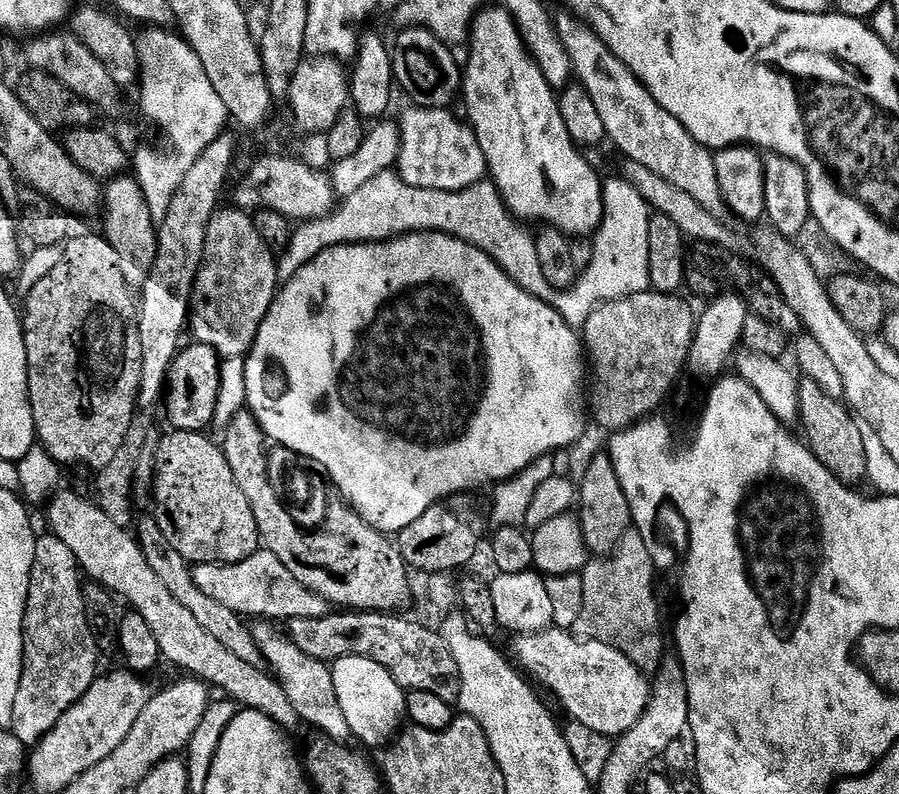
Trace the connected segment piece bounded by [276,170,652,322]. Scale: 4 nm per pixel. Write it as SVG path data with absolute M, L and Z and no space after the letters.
M389 170L370 178L362 190L343 197L342 203L332 215L324 216L321 220L309 220L301 223L292 233L290 246L284 252L279 253L276 266L277 281L286 282L302 270L318 254L322 254L325 248L342 248L349 244L378 244L395 240L400 236L410 236L419 232L442 232L446 236L455 236L457 240L465 240L473 247L486 253L498 267L508 275L516 285L531 296L547 303L551 303L560 315L567 320L579 318L586 321L593 311L605 304L625 299L638 293L649 291L649 222L652 217L651 208L640 194L628 182L622 178L617 180L608 179L603 183L603 222L593 237L594 250L590 264L586 270L581 271L570 289L557 289L546 282L542 274L542 266L538 263L538 250L533 233L523 232L521 225L517 223L508 207L504 205L504 199L500 191L491 182L481 182L469 186L461 192L436 192L426 189L416 189L408 185L397 175L395 171Z

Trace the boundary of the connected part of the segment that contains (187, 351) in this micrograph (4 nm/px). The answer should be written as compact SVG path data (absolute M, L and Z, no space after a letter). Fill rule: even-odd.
M195 342L181 347L168 371L166 404L168 420L177 432L207 433L213 427L218 403L222 357L210 346Z

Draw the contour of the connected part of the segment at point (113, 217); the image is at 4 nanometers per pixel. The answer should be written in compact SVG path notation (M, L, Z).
M115 177L105 185L102 194L102 232L118 254L118 267L122 269L122 278L126 278L129 288L140 290L143 289L146 278L150 278L160 238L157 221L152 221L153 205L147 201L136 178L126 177Z

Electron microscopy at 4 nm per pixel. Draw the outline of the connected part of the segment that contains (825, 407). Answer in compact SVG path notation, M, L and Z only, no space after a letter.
M801 379L799 387L800 415L798 420L800 424L804 423L805 434L803 433L803 435L806 437L808 447L822 462L822 466L826 466L826 470L830 470L830 474L834 474L834 478L840 480L841 485L860 486L856 484L864 484L868 479L865 453L866 437L864 437L865 429L858 423L857 417L841 401L830 398L830 394L822 394L822 389L815 382Z

